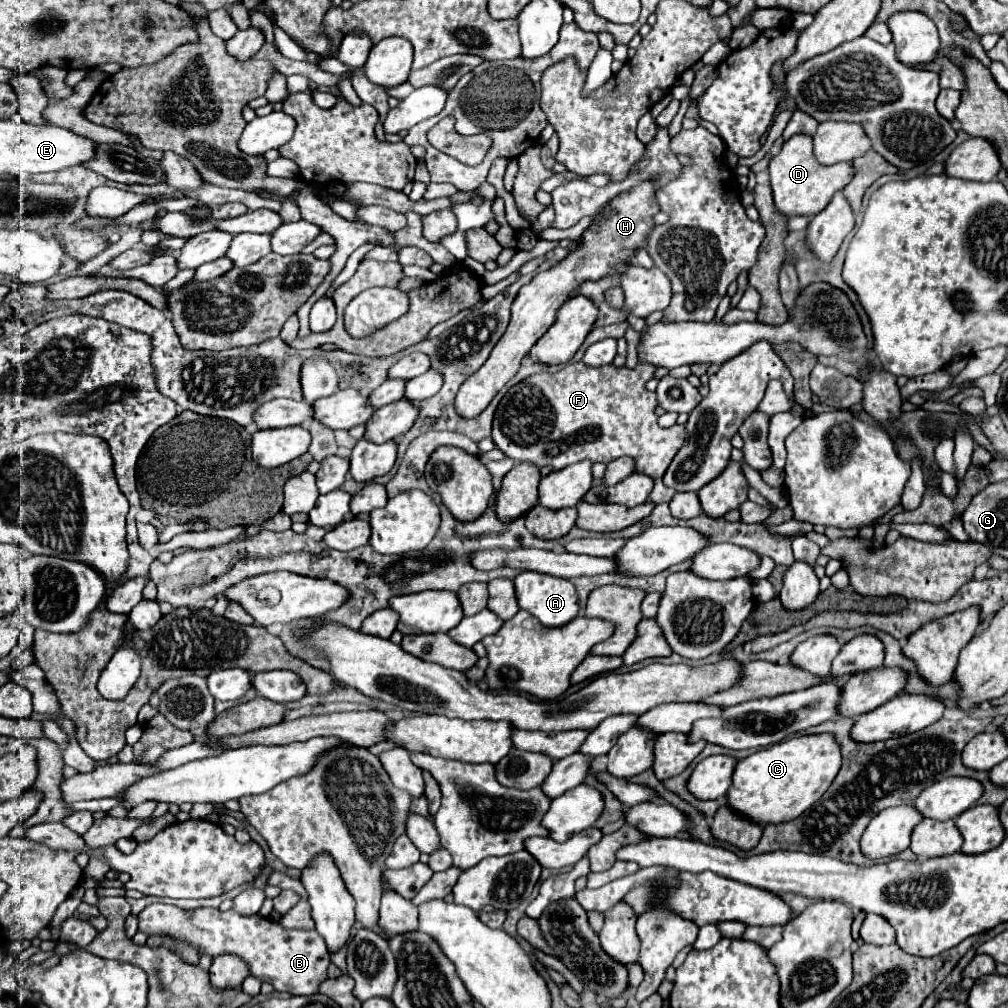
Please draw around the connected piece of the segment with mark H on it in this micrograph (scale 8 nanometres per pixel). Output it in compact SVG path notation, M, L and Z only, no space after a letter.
M640 183L638 187L630 189L628 193L614 199L614 203L608 203L602 211L604 219L596 225L592 225L582 235L580 247L570 253L564 261L554 265L548 271L536 273L534 279L524 285L512 305L512 319L506 329L506 335L496 343L494 351L486 359L486 363L470 375L456 395L456 413L464 419L478 417L490 401L496 397L496 393L518 373L520 361L524 355L528 355L530 347L546 333L546 329L554 323L558 307L574 293L574 289L588 279L600 279L608 273L618 273L622 267L626 267L628 259L632 259L634 249L644 247L644 239L654 227L652 217L658 213L658 203L654 203L654 191L656 187L652 183Z

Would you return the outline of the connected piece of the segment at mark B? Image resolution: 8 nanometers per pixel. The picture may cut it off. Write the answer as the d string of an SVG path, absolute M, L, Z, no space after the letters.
M152 903L138 915L138 929L146 935L170 935L212 959L226 953L238 955L248 963L250 975L272 983L276 991L288 991L292 995L318 993L318 983L326 979L330 963L326 943L318 931L288 931L278 921L260 915L240 915L234 909L226 913L214 907L186 911L176 905Z

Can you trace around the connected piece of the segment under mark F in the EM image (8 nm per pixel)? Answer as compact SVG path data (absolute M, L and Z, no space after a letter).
M580 361L580 363L568 363L556 373L530 375L522 383L514 385L500 401L494 415L492 439L496 447L506 453L506 457L522 463L532 463L536 467L564 469L568 465L586 459L590 459L592 463L610 463L618 457L632 457L636 463L634 467L636 473L660 479L666 473L678 449L682 447L686 431L684 425L674 425L670 429L662 429L658 425L658 417L654 413L658 405L656 393L650 393L646 389L646 383L654 377L654 371L656 365L644 361L638 361L634 369L626 365L616 367L612 363L602 367L590 367Z

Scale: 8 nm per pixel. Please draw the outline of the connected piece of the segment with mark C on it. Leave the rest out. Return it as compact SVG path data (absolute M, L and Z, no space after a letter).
M832 733L800 735L784 739L738 761L732 787L726 795L728 805L754 823L782 823L800 817L832 785L842 767L840 743Z

